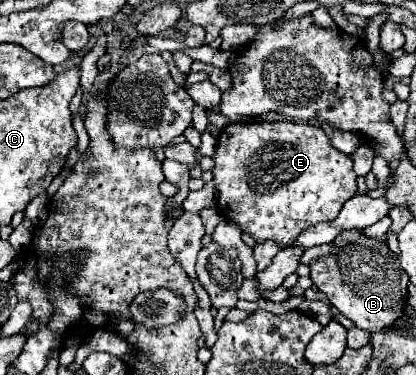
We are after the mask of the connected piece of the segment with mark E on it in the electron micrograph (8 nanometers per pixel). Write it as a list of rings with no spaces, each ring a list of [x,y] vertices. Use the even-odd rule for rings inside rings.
[[[236,122],[236,124],[228,124],[220,134],[218,134],[218,150],[216,150],[216,156],[214,156],[214,184],[216,184],[216,190],[218,190],[218,208],[222,212],[222,216],[226,220],[232,220],[236,222],[242,232],[250,234],[256,242],[264,242],[264,240],[274,240],[280,248],[288,248],[296,236],[318,224],[318,222],[326,222],[326,220],[334,220],[340,212],[340,208],[344,206],[344,202],[348,198],[352,198],[356,194],[356,174],[352,170],[352,158],[340,150],[336,150],[332,144],[330,144],[330,138],[326,136],[326,132],[322,128],[314,128],[314,126],[304,126],[304,124],[292,124],[292,122]]]

